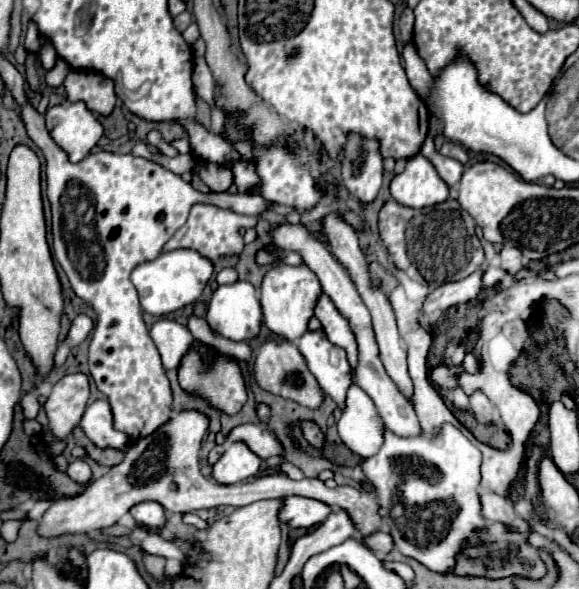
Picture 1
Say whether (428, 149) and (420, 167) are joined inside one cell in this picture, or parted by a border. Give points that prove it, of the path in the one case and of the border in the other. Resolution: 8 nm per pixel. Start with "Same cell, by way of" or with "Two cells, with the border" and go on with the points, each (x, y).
Two cells, with the border (420, 153), (432, 163), (440, 178), (450, 187)

